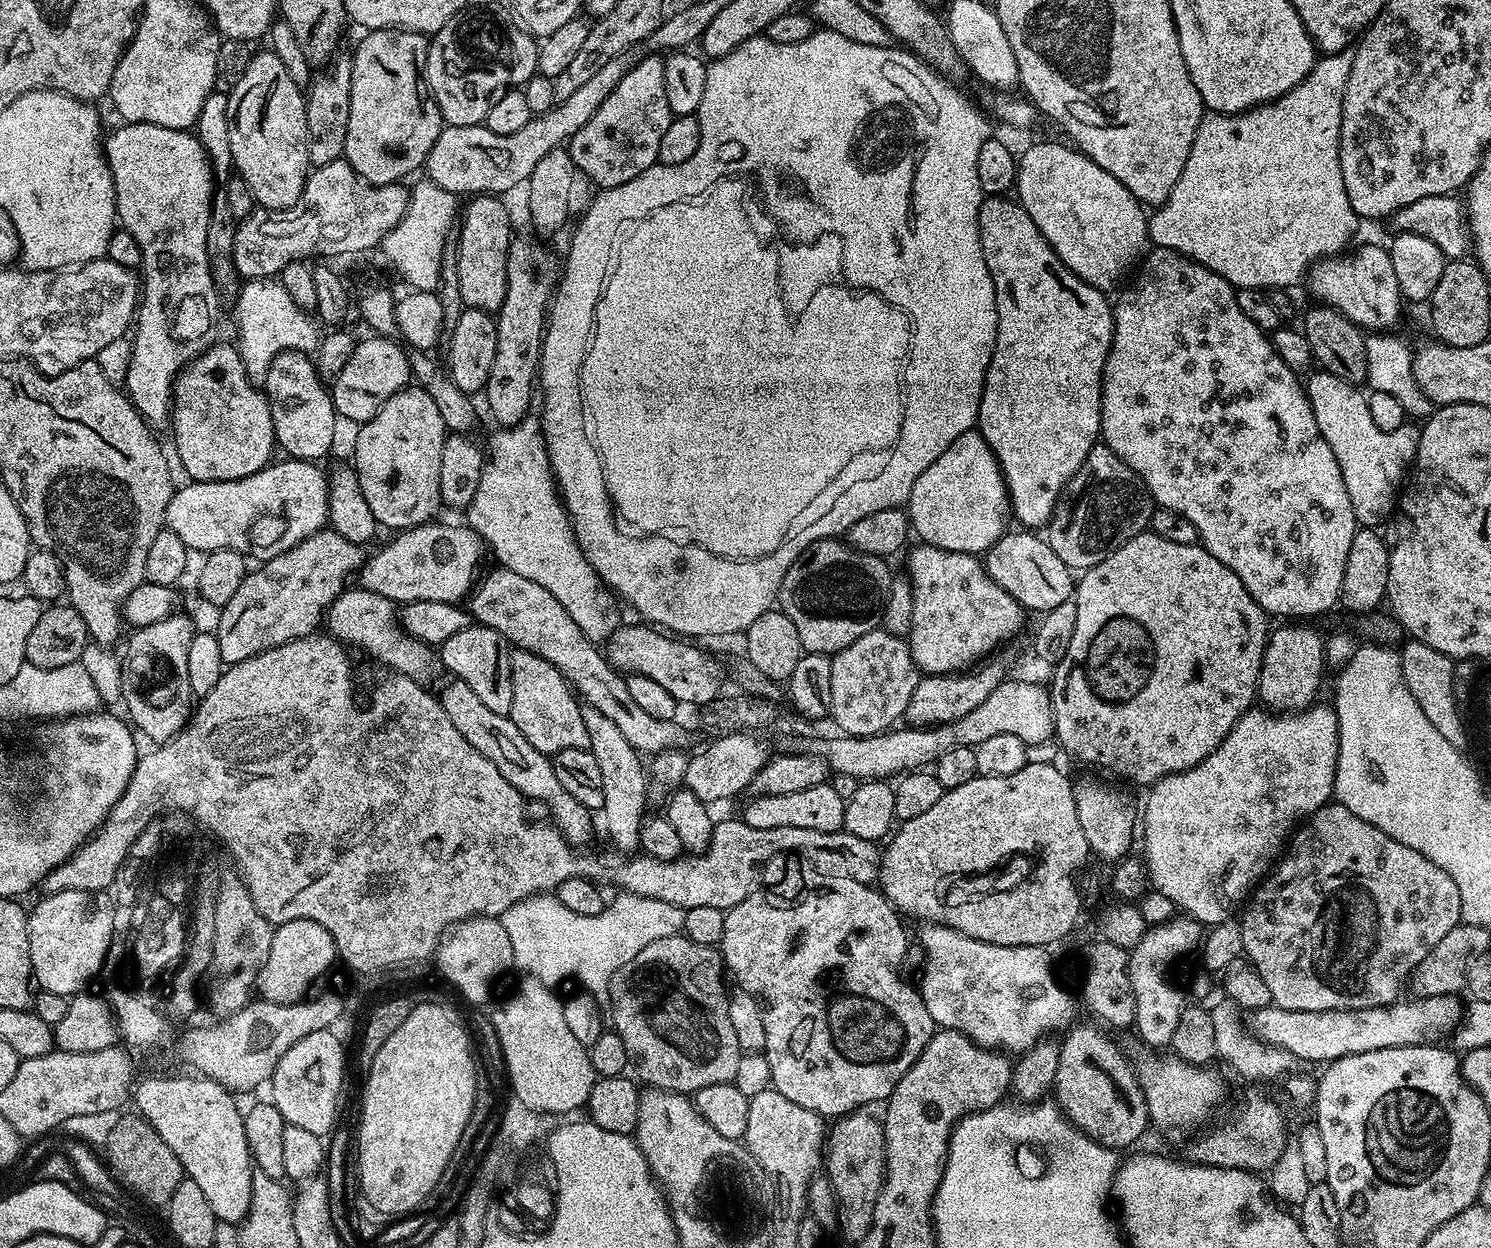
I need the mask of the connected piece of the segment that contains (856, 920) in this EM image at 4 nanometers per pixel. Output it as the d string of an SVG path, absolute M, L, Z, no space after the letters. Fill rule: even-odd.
M796 854L771 856L763 865L762 875L751 894L742 898L738 906L727 909L726 930L722 934L718 948L724 957L731 979L733 976L740 983L737 985L743 991L755 996L763 1005L766 1022L766 1046L763 1053L770 1062L772 1087L786 1098L790 1098L790 1102L798 1102L798 1106L806 1106L806 1110L814 1110L825 1118L846 1116L865 1106L872 1106L868 1104L879 1105L887 1101L896 1083L903 1078L906 1070L910 1070L910 1066L914 1066L922 1050L926 1050L926 1042L930 1042L938 1025L930 1018L930 1010L926 1010L924 999L921 998L919 991L913 985L911 988L900 973L910 943L910 937L904 933L903 922L905 923L901 913L892 907L892 903L887 900L883 891L862 882L854 882L854 878L834 878L830 874L822 874Z

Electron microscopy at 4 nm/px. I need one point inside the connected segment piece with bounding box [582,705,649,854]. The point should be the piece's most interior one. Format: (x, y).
(625, 786)

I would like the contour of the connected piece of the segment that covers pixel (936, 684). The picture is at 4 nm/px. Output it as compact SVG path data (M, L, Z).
M992 654L983 662L977 663L971 670L965 670L951 676L921 675L918 686L914 686L914 694L910 698L910 706L906 706L903 719L914 728L934 728L938 724L949 724L974 710L974 706L982 706L998 685L1006 679L1008 664L1000 654Z

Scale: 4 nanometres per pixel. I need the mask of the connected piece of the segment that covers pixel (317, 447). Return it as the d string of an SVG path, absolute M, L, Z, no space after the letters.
M283 352L278 354L274 358L274 362L270 362L268 367L268 373L266 374L266 380L262 387L262 391L265 396L268 397L270 402L270 410L272 411L272 417L274 418L274 434L276 435L276 443L281 449L285 448L287 455L294 460L310 460L313 462L323 461L323 456L326 457L331 453L332 447L330 442L332 441L333 431L334 431L334 418L336 417L336 408L332 404L332 393L326 387L325 381L321 379L319 373L316 371L316 365L314 363L313 357L306 352Z

